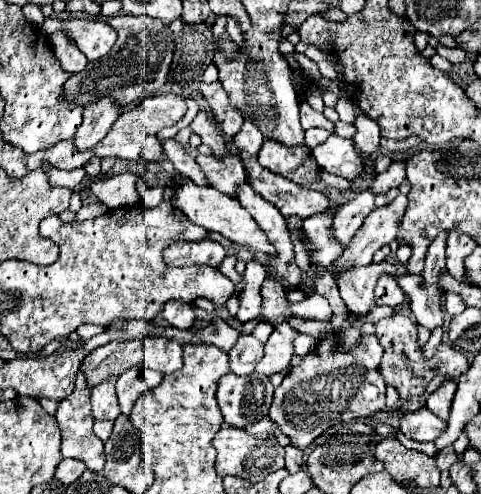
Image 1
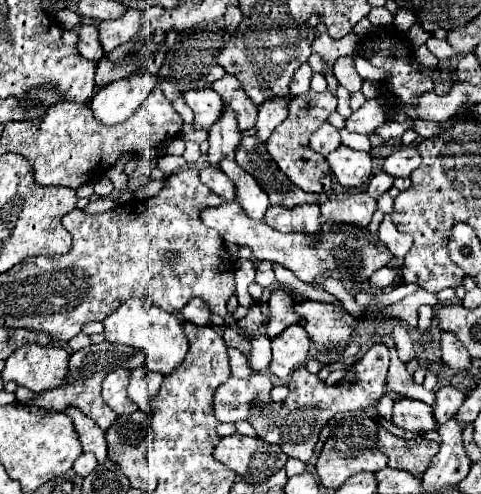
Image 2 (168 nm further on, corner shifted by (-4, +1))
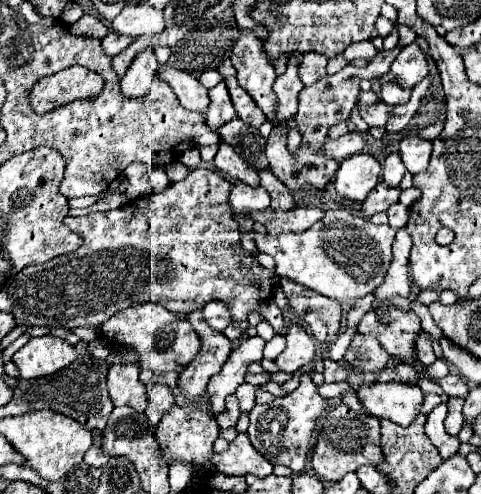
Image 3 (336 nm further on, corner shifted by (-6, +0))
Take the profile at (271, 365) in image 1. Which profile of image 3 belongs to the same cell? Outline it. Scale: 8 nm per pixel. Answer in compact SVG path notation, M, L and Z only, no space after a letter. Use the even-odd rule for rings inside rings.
M298 324L290 326L288 332L284 334L284 338L286 338L286 350L274 362L278 364L278 368L282 372L294 374L302 366L312 362L316 344L314 344L314 338L302 326L298 326Z

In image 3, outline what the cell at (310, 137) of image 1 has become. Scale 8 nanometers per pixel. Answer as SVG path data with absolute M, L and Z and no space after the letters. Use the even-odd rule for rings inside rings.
M346 132L340 138L326 138L326 142L322 144L320 154L340 162L340 160L344 160L344 158L348 158L352 154L360 154L362 148L364 148L362 136L358 132Z

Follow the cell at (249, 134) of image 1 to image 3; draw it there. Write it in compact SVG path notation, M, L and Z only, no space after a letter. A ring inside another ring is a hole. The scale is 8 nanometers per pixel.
M300 54L292 56L288 60L288 70L276 78L272 90L276 96L276 114L274 114L274 124L286 124L288 120L294 118L298 110L298 92L304 88L304 84L298 78L298 60Z

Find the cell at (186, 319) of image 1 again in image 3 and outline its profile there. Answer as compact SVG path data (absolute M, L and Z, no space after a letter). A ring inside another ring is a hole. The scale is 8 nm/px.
M212 300L212 302L204 304L202 314L204 314L204 320L208 322L208 326L212 326L214 330L220 330L222 332L226 326L232 324L232 318L228 314L228 308L222 302L218 302L218 300Z

